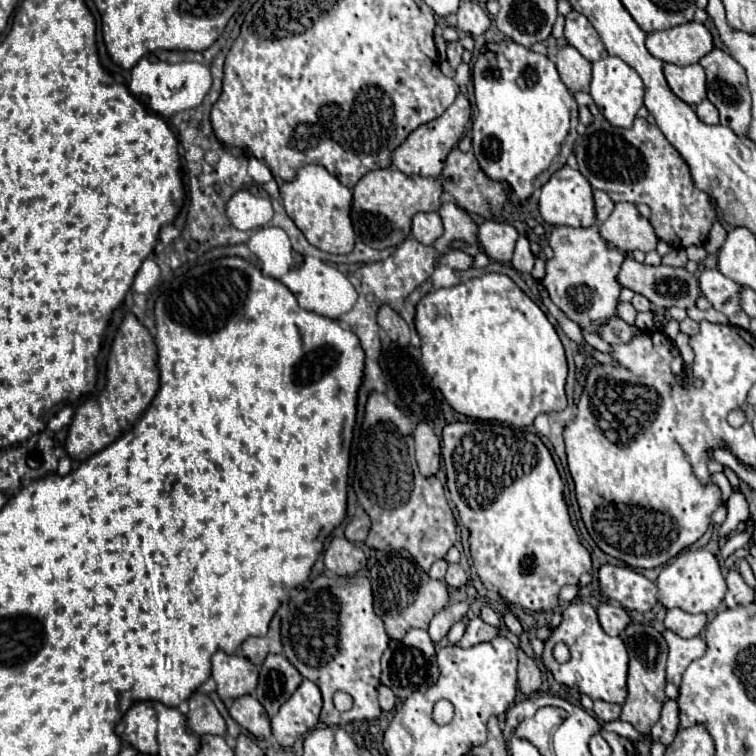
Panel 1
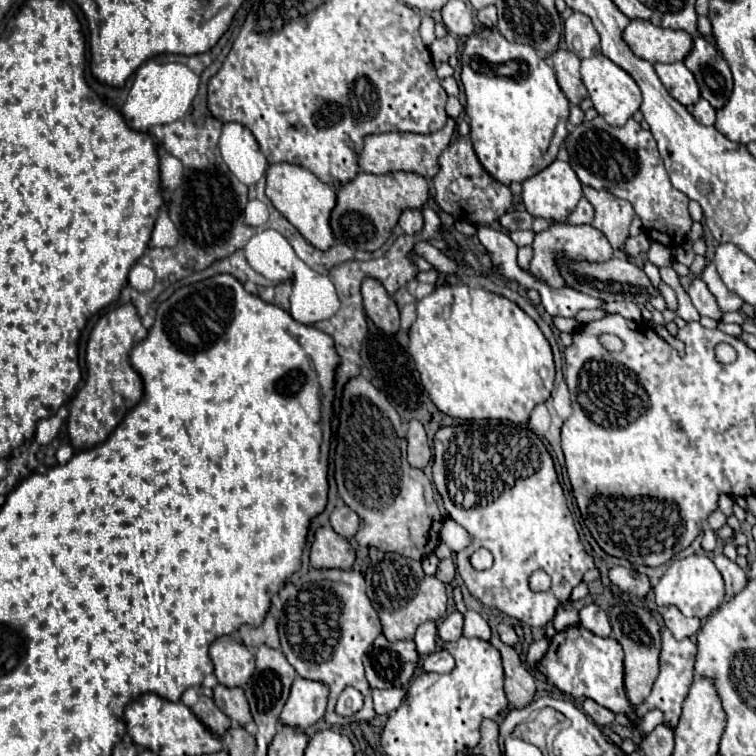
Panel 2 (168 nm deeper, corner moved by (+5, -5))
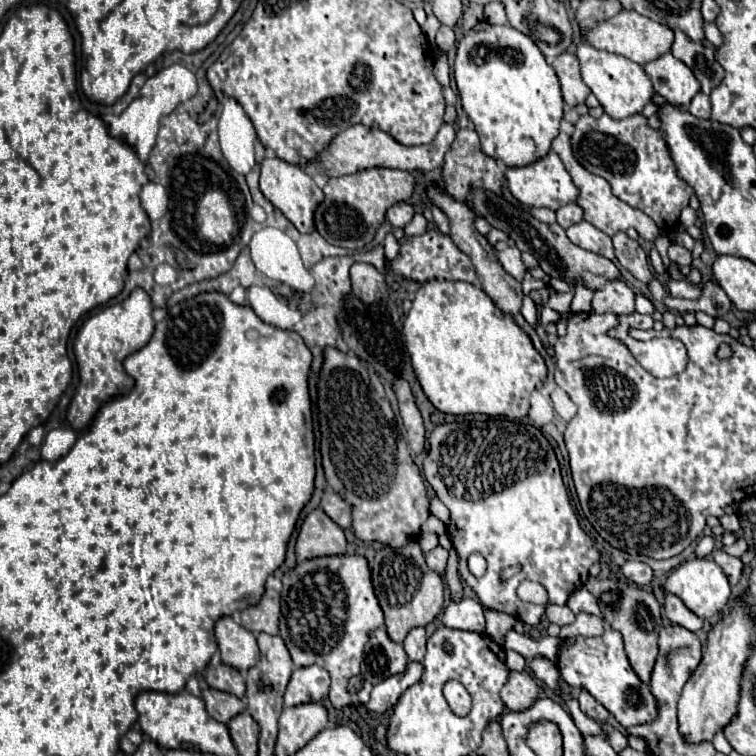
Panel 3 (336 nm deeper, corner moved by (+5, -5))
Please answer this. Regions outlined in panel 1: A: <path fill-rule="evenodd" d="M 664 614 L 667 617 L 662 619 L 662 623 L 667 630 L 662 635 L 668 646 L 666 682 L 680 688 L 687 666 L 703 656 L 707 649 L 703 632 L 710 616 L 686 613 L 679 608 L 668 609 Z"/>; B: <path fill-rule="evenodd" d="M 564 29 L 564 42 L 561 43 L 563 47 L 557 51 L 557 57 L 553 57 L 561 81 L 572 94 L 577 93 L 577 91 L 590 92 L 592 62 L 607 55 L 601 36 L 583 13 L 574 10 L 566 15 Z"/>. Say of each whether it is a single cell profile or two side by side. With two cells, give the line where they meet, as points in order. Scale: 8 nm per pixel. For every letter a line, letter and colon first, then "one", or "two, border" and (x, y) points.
A: two, border (667, 630), (670, 629), (685, 638), (702, 635)
B: two, border (564, 42), (574, 46), (591, 62)

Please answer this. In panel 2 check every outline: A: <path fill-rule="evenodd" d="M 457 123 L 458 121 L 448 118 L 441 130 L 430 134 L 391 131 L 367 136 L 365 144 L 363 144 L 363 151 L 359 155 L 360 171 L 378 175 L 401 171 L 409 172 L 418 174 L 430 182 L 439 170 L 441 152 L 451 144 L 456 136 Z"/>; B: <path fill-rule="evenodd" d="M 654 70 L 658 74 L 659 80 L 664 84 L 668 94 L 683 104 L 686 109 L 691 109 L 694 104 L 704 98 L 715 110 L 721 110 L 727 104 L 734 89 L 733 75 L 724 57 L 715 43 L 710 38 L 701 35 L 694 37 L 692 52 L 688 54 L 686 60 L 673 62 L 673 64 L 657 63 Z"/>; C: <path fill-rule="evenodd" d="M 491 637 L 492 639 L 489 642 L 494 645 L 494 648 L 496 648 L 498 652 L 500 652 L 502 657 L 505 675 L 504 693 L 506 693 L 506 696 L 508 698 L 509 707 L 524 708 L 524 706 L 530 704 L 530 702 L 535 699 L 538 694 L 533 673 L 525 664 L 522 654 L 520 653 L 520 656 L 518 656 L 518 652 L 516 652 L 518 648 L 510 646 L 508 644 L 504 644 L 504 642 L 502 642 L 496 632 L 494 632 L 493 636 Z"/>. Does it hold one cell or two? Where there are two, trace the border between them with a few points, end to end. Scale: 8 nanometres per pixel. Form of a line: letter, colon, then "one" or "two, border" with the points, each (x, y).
A: one
B: two, border (683, 61), (685, 67), (693, 75), (701, 97)
C: one

